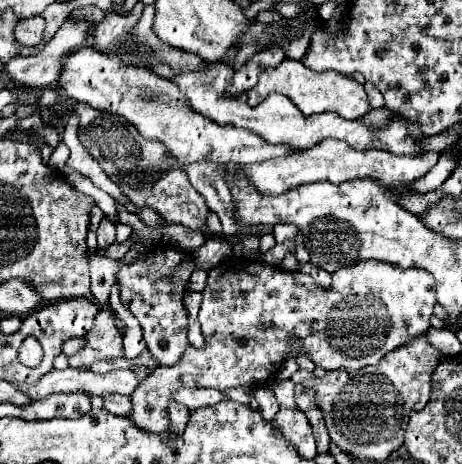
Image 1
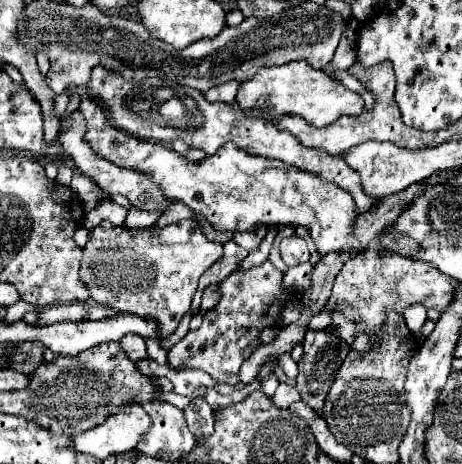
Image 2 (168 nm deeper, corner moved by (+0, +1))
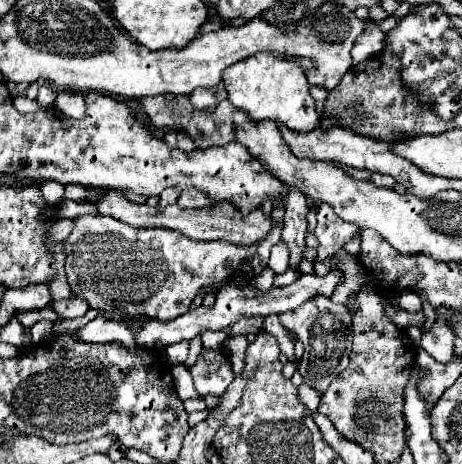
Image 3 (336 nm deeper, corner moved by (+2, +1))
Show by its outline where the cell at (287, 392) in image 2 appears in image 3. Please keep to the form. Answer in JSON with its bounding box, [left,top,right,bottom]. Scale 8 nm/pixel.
[298,384,320,410]

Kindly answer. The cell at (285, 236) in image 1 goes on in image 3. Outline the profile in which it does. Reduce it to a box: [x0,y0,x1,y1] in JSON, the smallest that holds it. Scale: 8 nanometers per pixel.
[314,203,360,261]

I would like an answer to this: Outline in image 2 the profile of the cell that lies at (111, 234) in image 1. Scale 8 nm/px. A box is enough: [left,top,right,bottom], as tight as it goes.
[80,220,222,338]

